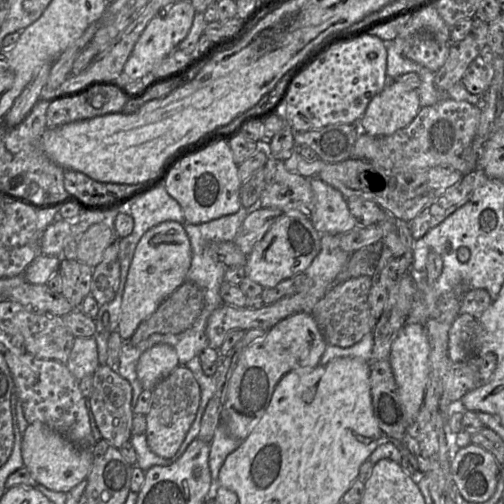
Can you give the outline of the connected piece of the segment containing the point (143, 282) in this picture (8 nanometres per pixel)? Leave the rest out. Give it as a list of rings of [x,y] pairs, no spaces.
[[[165,221],[149,229],[139,240],[126,279],[118,332],[129,341],[139,325],[185,281],[190,269],[192,250],[182,224]]]

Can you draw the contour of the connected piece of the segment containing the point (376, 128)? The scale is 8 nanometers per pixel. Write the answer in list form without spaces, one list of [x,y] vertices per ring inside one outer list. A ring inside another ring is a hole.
[[[389,83],[370,101],[358,128],[372,136],[391,135],[408,126],[420,109],[417,90]]]

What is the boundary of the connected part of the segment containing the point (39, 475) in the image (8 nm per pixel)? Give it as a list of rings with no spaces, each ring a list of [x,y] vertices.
[[[43,422],[28,425],[22,437],[22,457],[38,484],[47,489],[67,493],[83,480],[87,480],[93,462],[93,449],[80,447]]]

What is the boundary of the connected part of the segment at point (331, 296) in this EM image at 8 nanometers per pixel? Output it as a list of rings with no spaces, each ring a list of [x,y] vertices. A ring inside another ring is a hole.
[[[370,275],[350,278],[333,286],[315,305],[311,314],[327,344],[343,348],[351,347],[366,334],[373,332],[378,320],[372,316],[368,303],[368,294],[371,287],[372,278]]]

